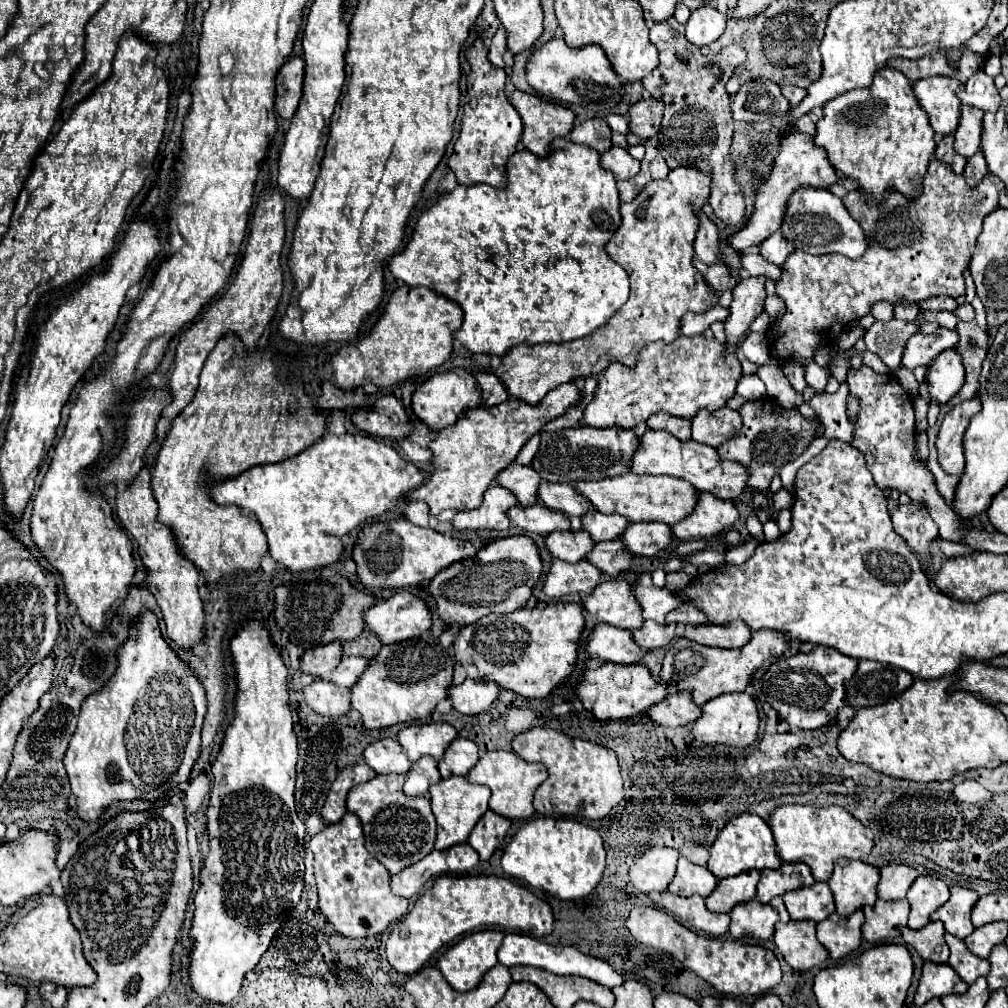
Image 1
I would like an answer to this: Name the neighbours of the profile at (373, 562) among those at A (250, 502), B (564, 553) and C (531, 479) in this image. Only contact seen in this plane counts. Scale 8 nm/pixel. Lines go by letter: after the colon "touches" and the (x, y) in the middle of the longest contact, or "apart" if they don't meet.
A: touches (372, 521)
B: apart
C: apart

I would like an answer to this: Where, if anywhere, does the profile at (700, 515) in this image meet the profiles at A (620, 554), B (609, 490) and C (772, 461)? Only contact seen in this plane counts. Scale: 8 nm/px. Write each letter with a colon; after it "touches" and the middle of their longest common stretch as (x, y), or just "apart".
A: apart
B: touches (689, 512)
C: apart

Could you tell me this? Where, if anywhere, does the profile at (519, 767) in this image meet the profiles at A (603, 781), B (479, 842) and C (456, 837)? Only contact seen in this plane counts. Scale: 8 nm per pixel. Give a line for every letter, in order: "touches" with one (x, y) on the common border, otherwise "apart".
A: touches (540, 783)
B: touches (500, 815)
C: touches (483, 785)

